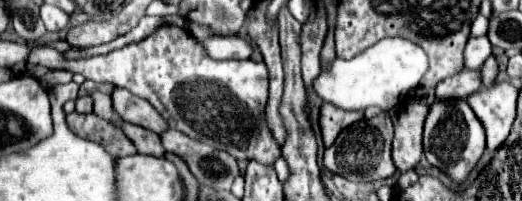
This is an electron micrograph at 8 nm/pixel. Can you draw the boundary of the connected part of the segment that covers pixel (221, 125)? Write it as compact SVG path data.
M164 24L144 40L106 56L70 62L66 62L62 52L56 52L52 46L32 46L26 62L64 68L82 74L86 80L126 88L148 100L170 128L216 146L218 150L226 150L236 160L256 160L264 166L274 166L278 156L282 156L278 142L274 142L274 136L266 126L266 118L262 118L268 98L266 64L254 60L214 60L204 52L202 42L186 28Z

